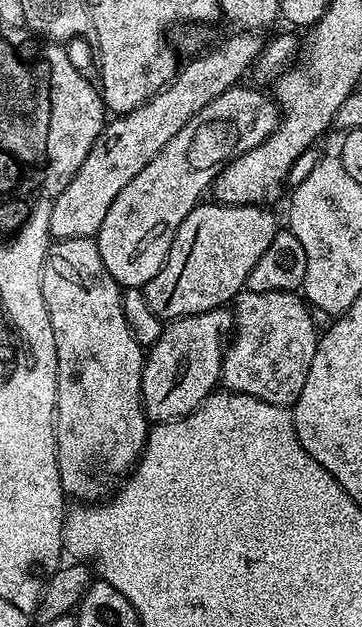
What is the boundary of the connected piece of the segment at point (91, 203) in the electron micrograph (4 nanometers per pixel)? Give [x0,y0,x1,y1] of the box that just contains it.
[50,31,263,241]

